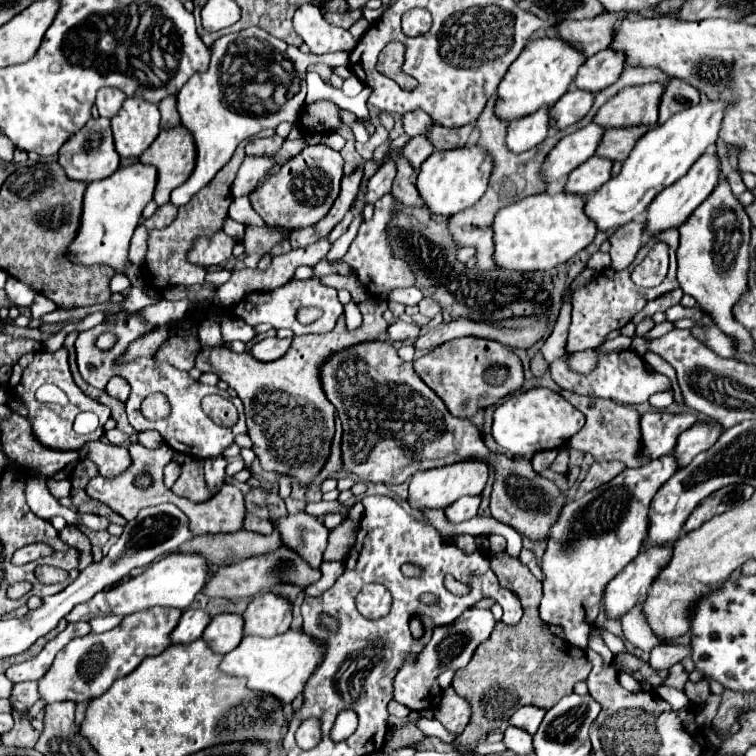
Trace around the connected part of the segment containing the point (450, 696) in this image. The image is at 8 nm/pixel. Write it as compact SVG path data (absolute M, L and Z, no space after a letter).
M448 686L444 690L444 706L440 706L440 710L436 710L436 718L442 722L442 726L448 732L462 734L466 724L470 722L470 716L472 716L472 710L470 710L468 700L458 696L456 690L452 686Z

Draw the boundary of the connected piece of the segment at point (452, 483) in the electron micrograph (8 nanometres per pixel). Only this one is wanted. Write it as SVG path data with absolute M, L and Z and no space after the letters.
M478 458L454 462L454 464L442 466L442 468L432 468L432 470L416 472L412 476L412 482L410 482L410 498L408 498L408 502L410 502L410 506L414 510L422 510L422 508L446 508L456 498L482 494L482 490L486 486L486 480L488 480L488 464L482 462L482 460L478 460Z

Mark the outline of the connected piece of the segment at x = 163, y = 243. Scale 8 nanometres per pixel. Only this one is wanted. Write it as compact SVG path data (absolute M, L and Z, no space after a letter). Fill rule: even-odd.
M240 142L234 156L232 156L232 160L212 178L212 182L206 184L186 206L180 206L178 216L170 226L166 226L162 230L148 230L146 262L140 266L140 274L142 274L148 288L152 288L156 292L162 292L162 290L174 288L174 286L194 286L194 284L204 282L206 268L188 262L186 254L194 246L196 238L202 238L202 236L208 238L208 236L222 230L224 218L228 214L228 206L232 202L230 184L232 184L238 168L244 160L244 146L246 146L246 142Z

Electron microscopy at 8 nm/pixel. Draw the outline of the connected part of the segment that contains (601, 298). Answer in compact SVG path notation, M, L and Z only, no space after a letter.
M672 228L672 230L664 230L662 234L656 236L656 240L662 240L670 246L670 270L668 270L668 276L666 280L656 286L656 288L640 288L636 286L632 280L630 280L630 272L634 270L634 266L646 256L648 248L654 246L654 238L648 240L648 244L638 252L636 260L624 268L624 270L612 270L612 268L606 268L602 270L592 282L584 284L584 286L578 286L572 294L572 324L570 324L570 330L568 330L568 346L566 346L566 352L582 352L582 350L588 350L588 348L598 348L600 344L606 342L606 336L612 332L612 330L620 330L622 326L626 326L644 306L646 302L670 292L670 290L676 290L678 288L678 280L676 280L676 248L678 248L678 228Z

